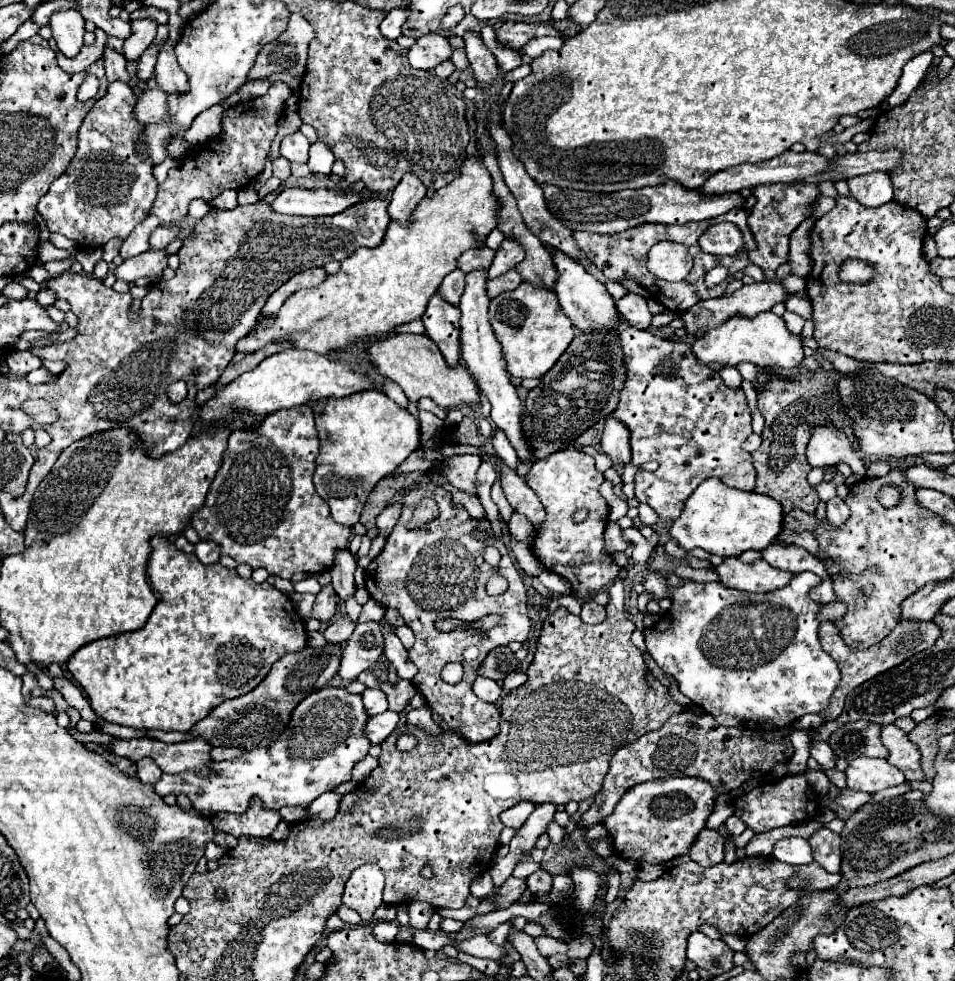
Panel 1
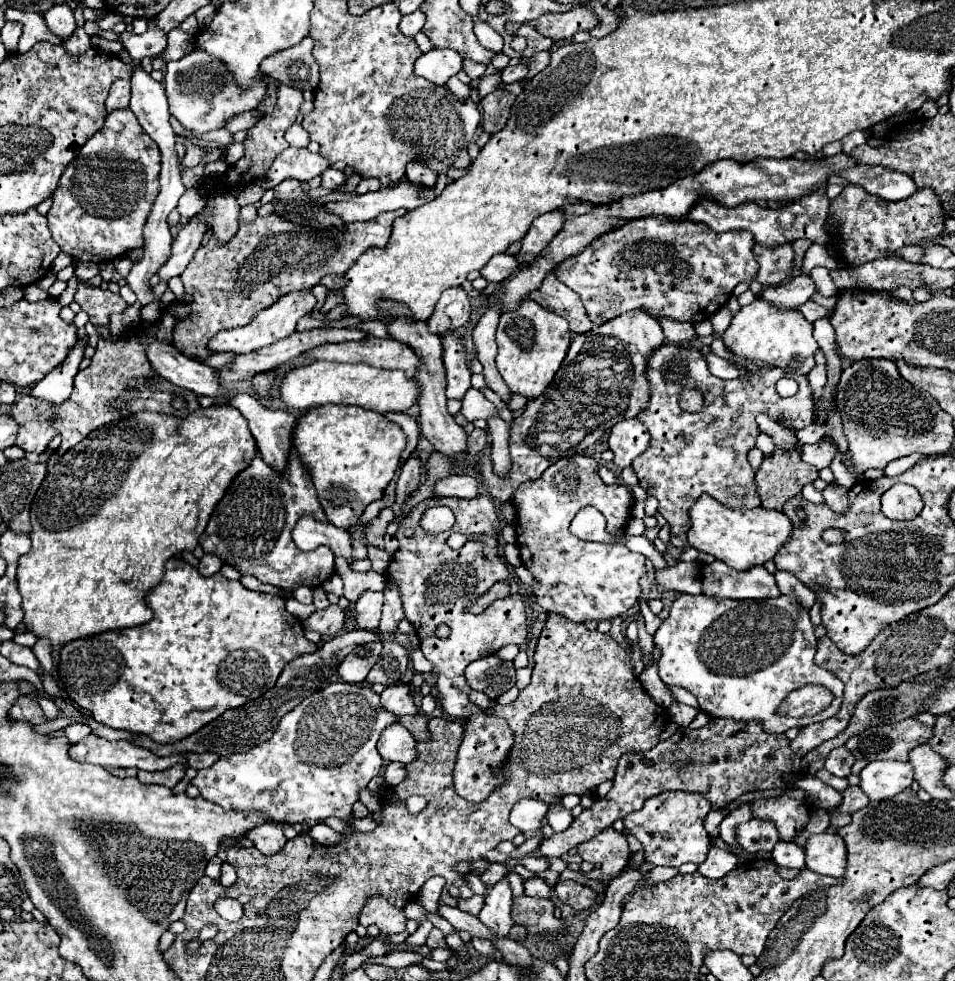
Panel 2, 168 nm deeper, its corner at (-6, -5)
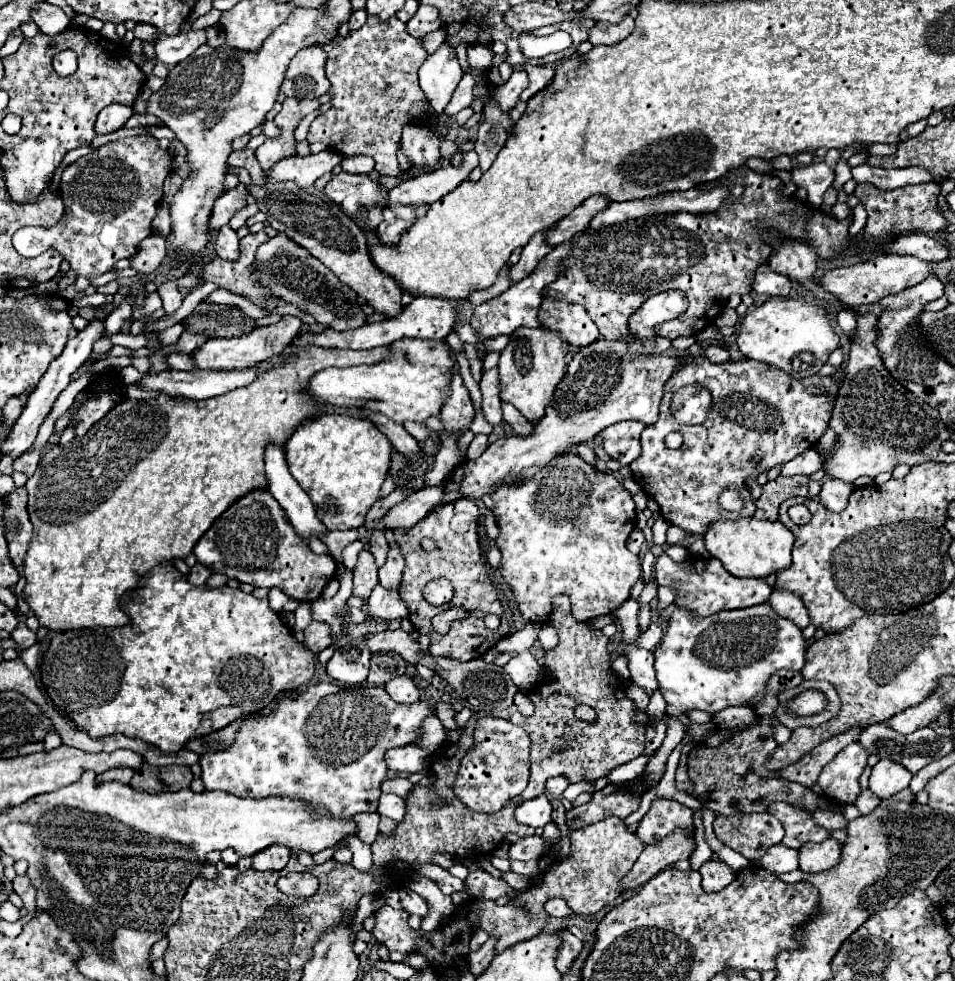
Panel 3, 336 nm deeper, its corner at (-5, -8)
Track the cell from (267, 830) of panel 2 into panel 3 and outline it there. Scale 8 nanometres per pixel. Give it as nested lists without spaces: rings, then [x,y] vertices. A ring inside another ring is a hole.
[[[270,846],[252,858],[252,868],[260,872],[282,870],[288,864],[288,858],[290,858],[290,850],[286,850],[284,846]]]

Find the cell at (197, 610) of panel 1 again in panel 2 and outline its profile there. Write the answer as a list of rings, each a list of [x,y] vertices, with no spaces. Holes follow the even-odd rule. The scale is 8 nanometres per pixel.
[[[181,557],[167,561],[163,581],[145,599],[155,617],[143,627],[107,631],[65,645],[61,649],[59,681],[67,697],[89,711],[97,723],[149,735],[157,743],[181,741],[217,719],[223,711],[261,697],[275,685],[285,663],[317,649],[315,643],[303,637],[303,623],[285,609],[285,599],[249,591],[239,581],[229,581],[221,573],[203,577]]]

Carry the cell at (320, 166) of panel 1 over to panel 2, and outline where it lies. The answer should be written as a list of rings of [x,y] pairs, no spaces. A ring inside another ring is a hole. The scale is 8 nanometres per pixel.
[[[327,167],[323,173],[321,173],[321,179],[323,179],[323,187],[325,189],[337,189],[339,185],[345,183],[345,173],[343,171],[337,171],[333,167]]]

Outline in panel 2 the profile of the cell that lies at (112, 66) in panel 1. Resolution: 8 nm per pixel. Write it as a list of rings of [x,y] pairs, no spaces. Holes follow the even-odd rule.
[[[117,79],[111,85],[105,107],[107,107],[107,111],[121,109],[121,107],[125,109],[125,107],[129,107],[129,99],[131,99],[131,83],[129,83],[129,79]]]

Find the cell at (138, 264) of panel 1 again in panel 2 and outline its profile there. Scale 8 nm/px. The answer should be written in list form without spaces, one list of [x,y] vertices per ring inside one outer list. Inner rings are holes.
[[[193,217],[179,233],[177,239],[171,245],[171,257],[163,263],[163,267],[159,267],[157,275],[161,281],[169,281],[175,275],[181,275],[185,271],[185,267],[189,265],[189,261],[193,259],[195,251],[201,247],[201,239],[205,235],[205,231],[209,229],[209,225],[205,221],[201,221],[199,217]]]

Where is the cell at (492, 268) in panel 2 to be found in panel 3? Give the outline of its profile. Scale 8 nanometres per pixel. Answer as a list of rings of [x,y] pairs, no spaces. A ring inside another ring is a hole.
[[[546,230],[534,234],[534,238],[524,246],[520,262],[516,266],[510,266],[510,282],[518,282],[528,274],[532,274],[536,264],[552,250],[554,246],[546,246]]]

